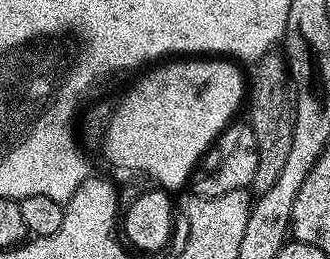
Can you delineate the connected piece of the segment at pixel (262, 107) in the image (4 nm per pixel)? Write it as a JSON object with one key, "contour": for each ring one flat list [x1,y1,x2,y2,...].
{"contour":[[270,53,252,64,253,76,247,79,247,122,255,133,255,145,259,145,259,165,255,169,255,177,251,188,254,196,267,193,271,185,275,185,279,172,287,161,291,150,291,133,293,132,293,112,291,95,287,90,285,61,280,54]]}

